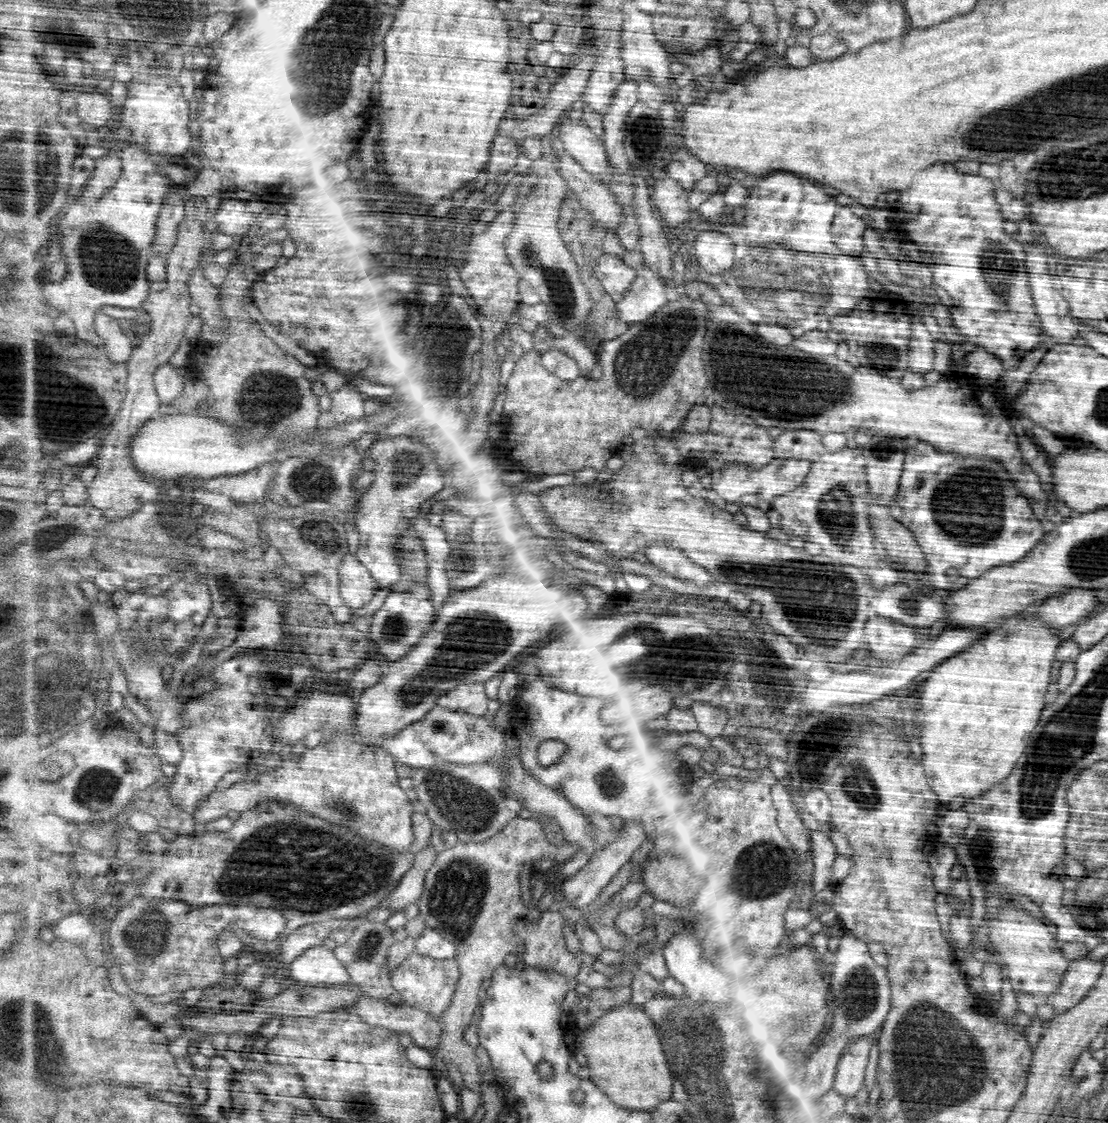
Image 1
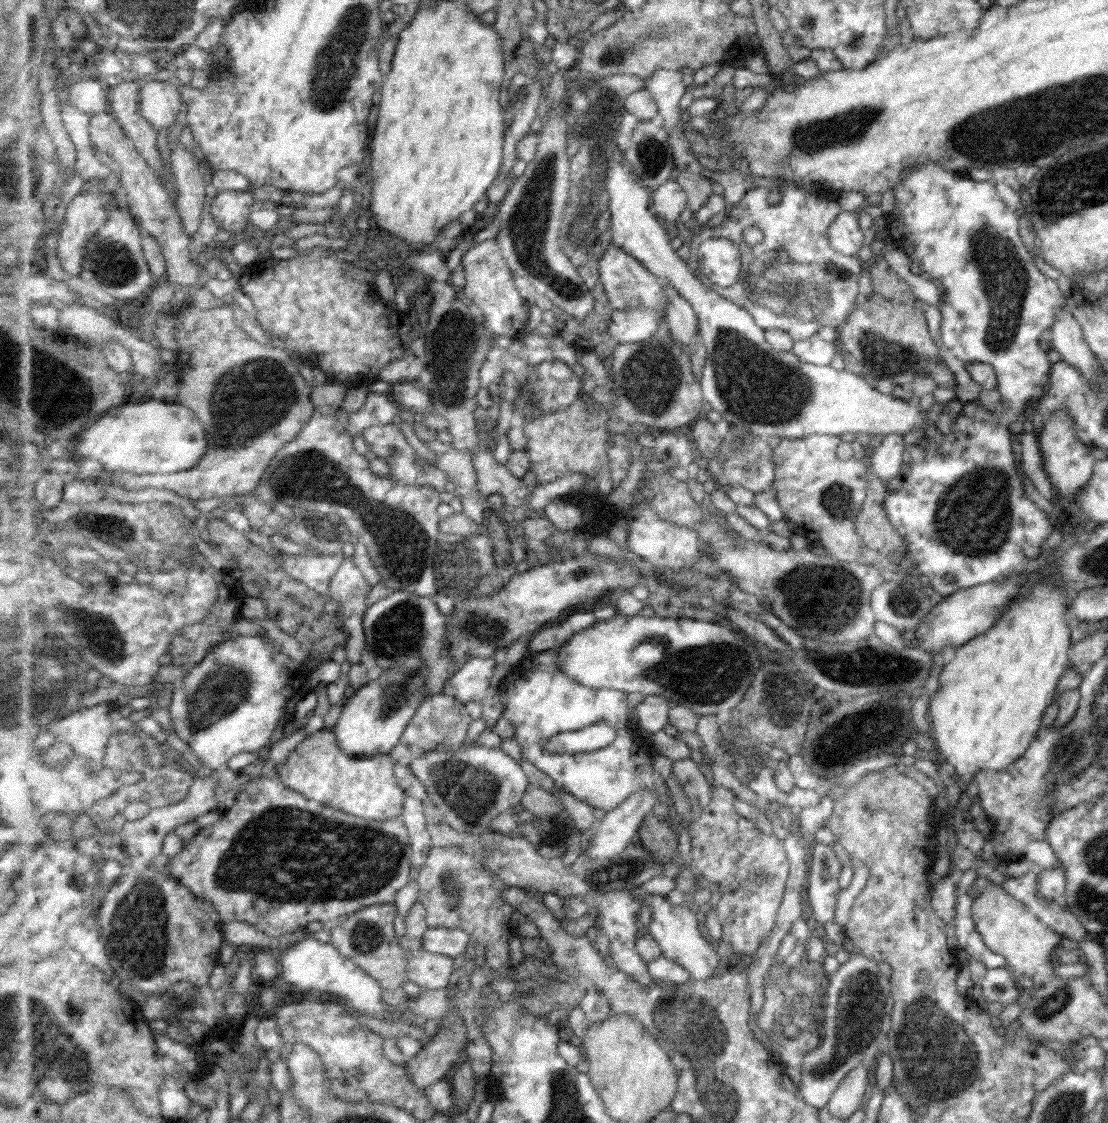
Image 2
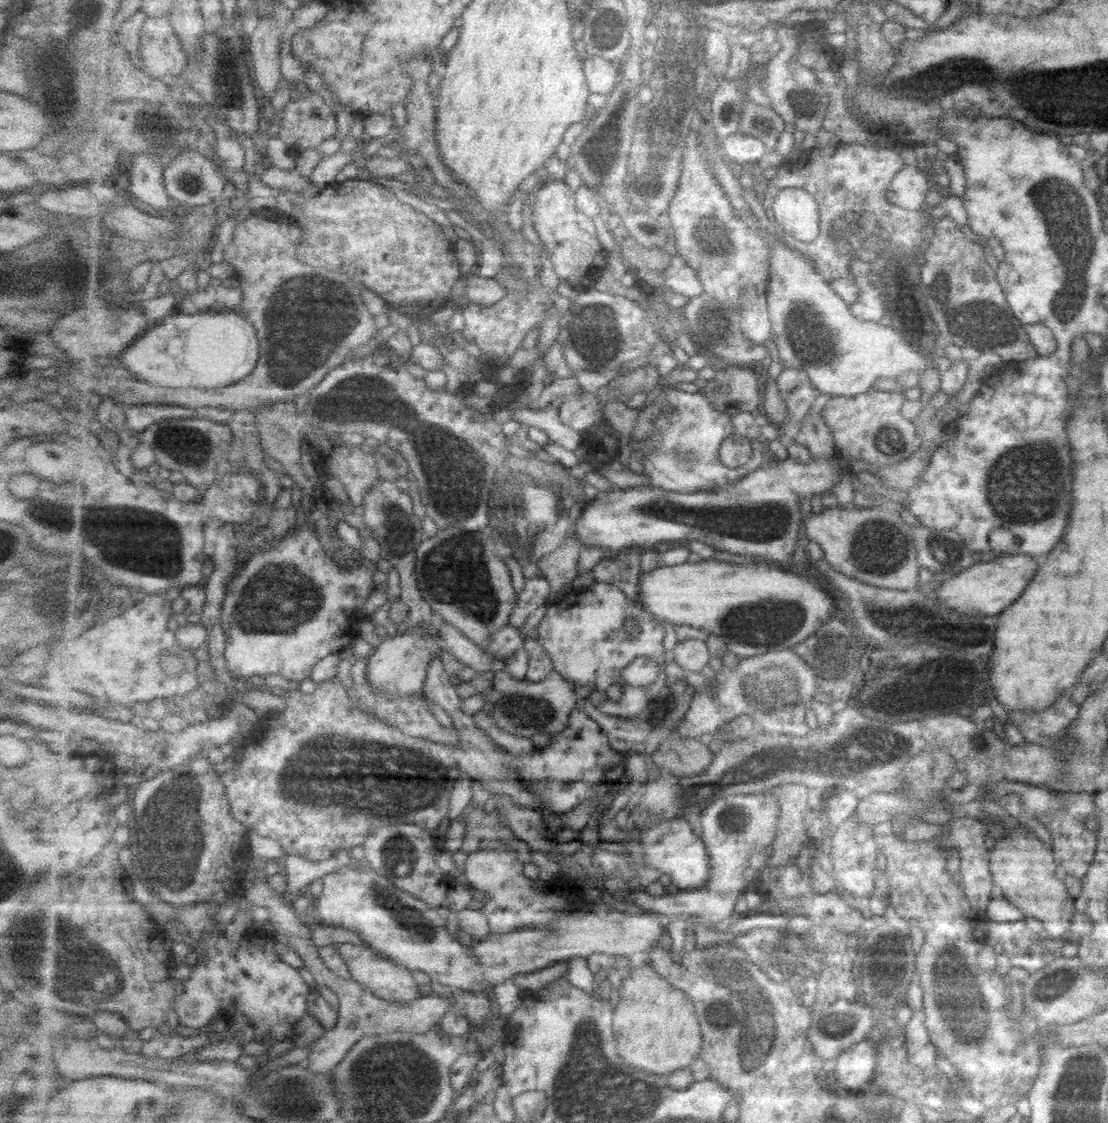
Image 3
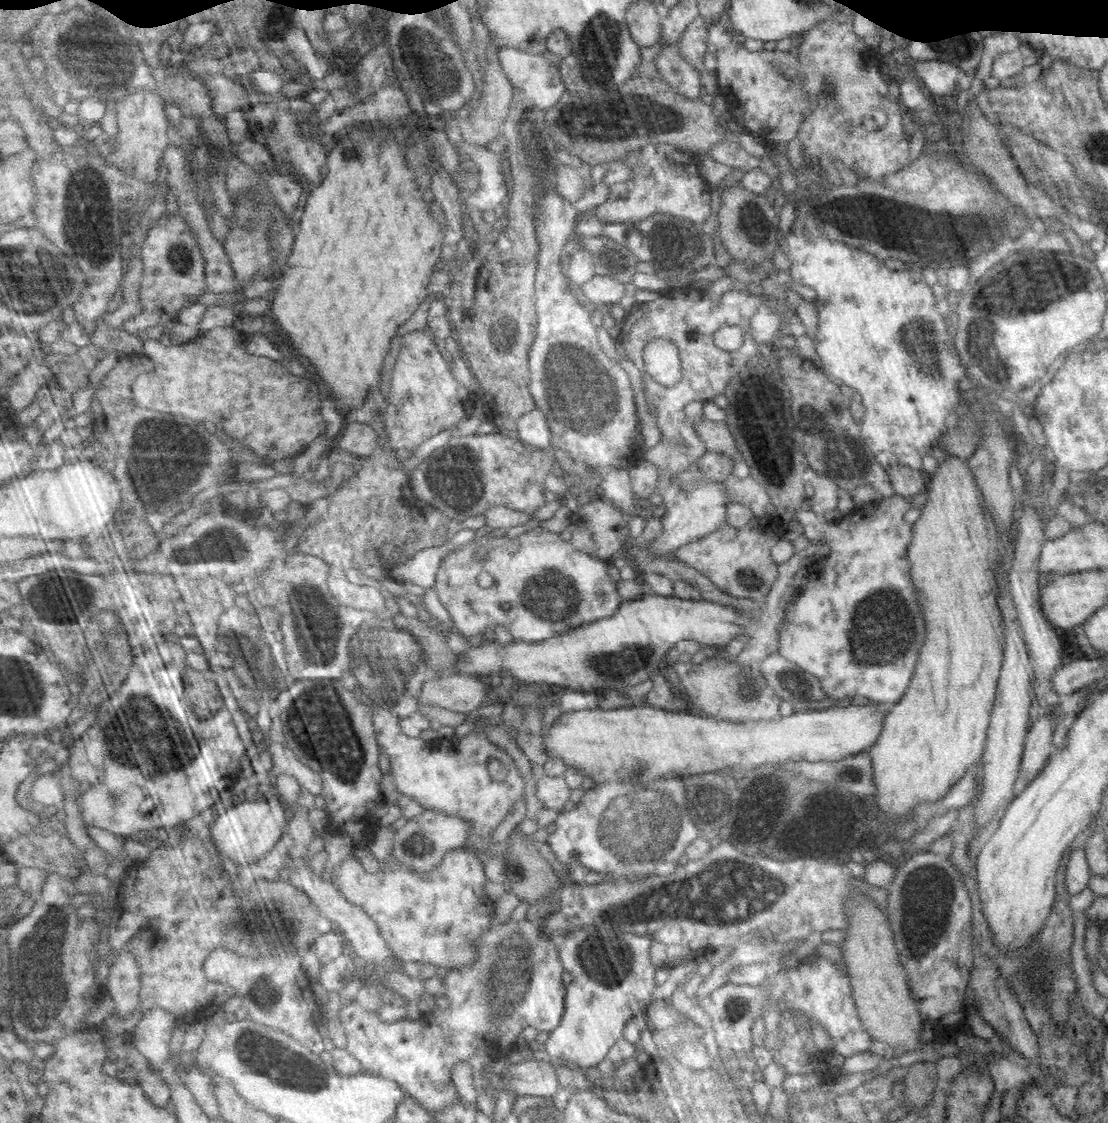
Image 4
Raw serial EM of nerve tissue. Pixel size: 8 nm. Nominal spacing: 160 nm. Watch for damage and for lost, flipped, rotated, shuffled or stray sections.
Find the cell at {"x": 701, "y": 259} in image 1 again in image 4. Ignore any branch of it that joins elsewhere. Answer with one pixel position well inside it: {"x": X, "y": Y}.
{"x": 663, "y": 362}

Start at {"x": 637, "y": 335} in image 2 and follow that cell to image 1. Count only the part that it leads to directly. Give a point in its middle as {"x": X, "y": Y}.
{"x": 649, "y": 295}

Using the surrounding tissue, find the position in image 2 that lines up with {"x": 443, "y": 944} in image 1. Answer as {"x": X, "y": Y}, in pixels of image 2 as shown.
{"x": 439, "y": 937}

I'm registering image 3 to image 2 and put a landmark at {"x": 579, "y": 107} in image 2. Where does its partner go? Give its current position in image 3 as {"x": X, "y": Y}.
{"x": 660, "y": 47}

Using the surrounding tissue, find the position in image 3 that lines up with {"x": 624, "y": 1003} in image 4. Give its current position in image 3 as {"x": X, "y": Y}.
{"x": 755, "y": 860}

